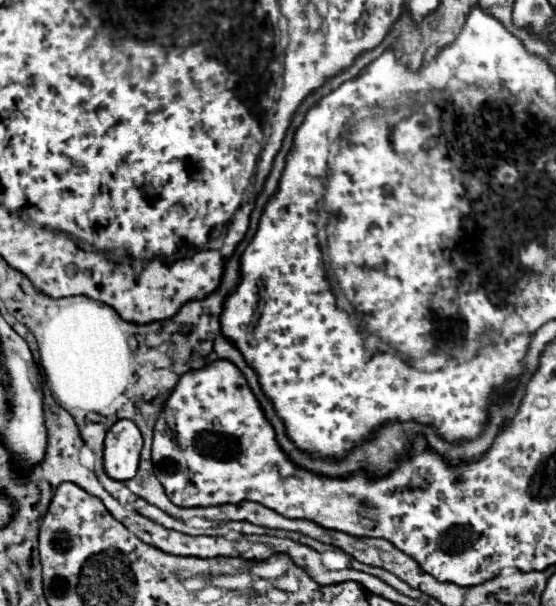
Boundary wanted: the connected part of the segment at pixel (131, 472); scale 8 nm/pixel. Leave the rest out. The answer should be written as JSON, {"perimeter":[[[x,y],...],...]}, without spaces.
{"perimeter":[[[131,420],[115,422],[105,436],[103,466],[107,476],[121,482],[133,478],[139,466],[141,446],[141,432]]]}

